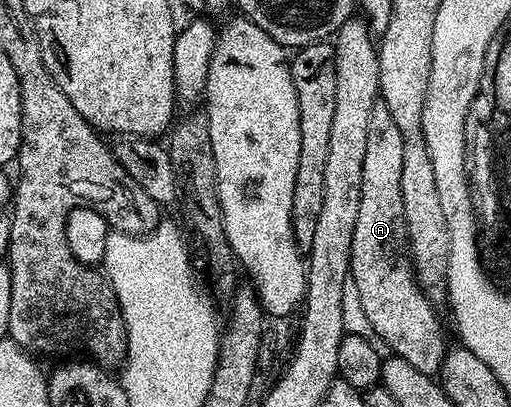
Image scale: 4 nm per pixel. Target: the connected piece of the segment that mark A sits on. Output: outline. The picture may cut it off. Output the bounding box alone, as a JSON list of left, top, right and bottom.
[350,101,448,376]

